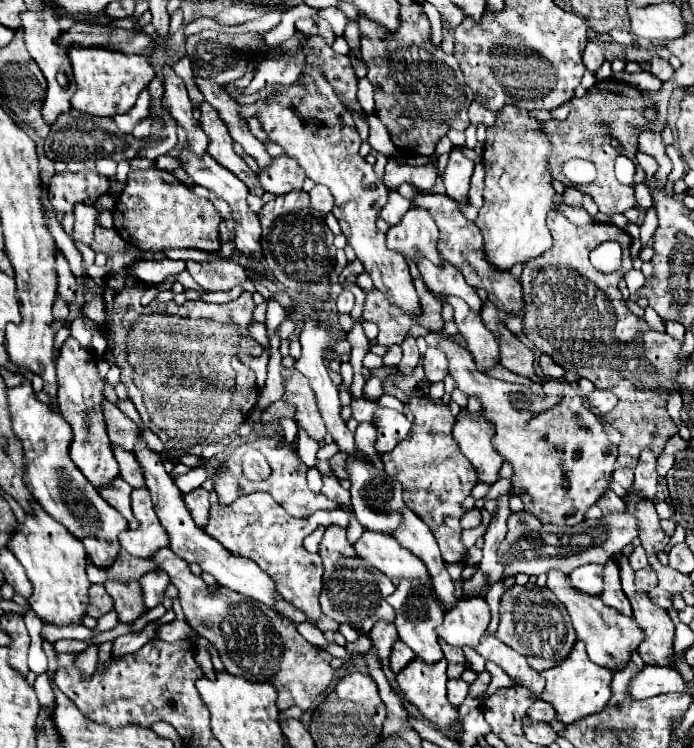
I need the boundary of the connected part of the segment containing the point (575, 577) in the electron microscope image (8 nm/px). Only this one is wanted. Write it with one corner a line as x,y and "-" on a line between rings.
582,565
570,573
570,581
576,589
582,589
590,595
602,595
604,581
602,581
602,565

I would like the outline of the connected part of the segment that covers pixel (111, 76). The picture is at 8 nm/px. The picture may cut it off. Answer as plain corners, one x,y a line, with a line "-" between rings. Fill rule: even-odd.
68,47
68,59
76,81
72,107
88,115
126,113
138,99
138,93
154,79
154,69
144,55
126,55
104,47

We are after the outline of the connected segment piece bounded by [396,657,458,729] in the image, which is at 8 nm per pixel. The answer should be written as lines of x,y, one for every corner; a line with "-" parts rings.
414,657
398,675
396,683
404,691
404,695
422,711
422,715
432,721
440,729
448,729
458,721
458,709
450,705
446,699
446,659
440,659
438,663
426,663
420,657

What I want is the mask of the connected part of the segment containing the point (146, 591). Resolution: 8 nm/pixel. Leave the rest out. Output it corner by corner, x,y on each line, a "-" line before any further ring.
150,571
146,575
140,577
140,587
142,587
142,597
144,597
144,605
148,609
156,607
158,603
162,603
164,599
164,591
166,585
170,583
170,579
166,577
166,573
162,571

